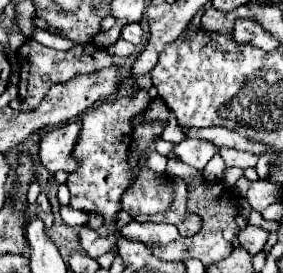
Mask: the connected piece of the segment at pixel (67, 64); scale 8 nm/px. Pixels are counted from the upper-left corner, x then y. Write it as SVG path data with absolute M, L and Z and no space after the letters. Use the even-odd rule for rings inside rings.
M28 39L20 51L20 63L22 63L22 71L20 71L20 101L24 103L24 107L32 109L40 105L40 99L44 99L44 95L48 93L48 89L58 83L58 81L68 81L78 73L94 73L102 67L110 67L112 55L108 53L108 49L98 47L94 43L84 43L84 45L74 45L68 51L56 51L50 47L44 47L40 43L36 43L34 39ZM44 77L48 77L48 81L44 81Z

